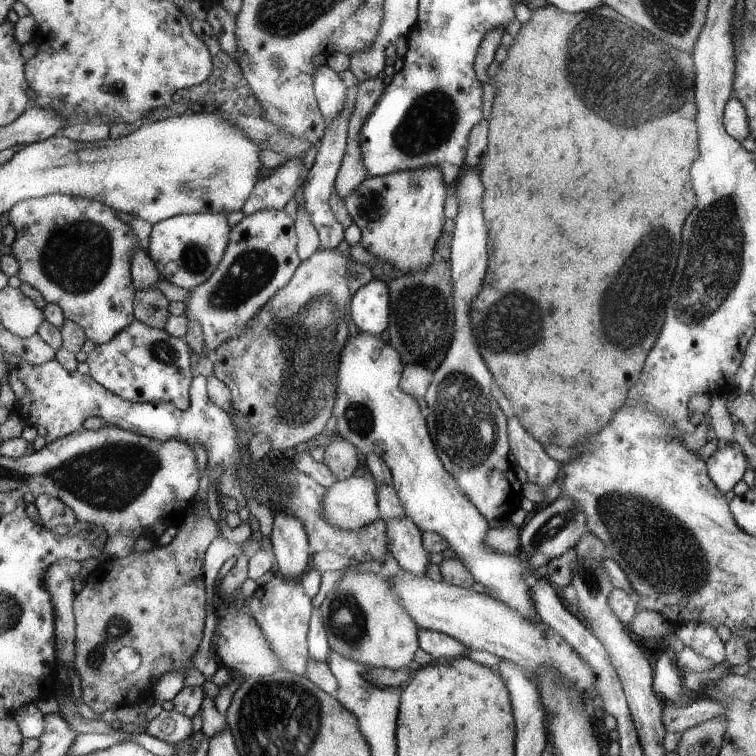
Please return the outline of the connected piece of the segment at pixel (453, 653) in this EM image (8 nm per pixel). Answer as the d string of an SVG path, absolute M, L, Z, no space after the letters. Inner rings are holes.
M428 628L420 630L420 646L434 660L446 658L451 661L453 658L464 657L464 654L469 654L470 651L461 641L454 640L454 637Z

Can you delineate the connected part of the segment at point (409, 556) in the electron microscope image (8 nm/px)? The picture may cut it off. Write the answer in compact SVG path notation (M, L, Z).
M406 515L385 520L389 536L389 552L402 570L414 573L414 576L426 576L429 565L428 551L422 544L419 526Z

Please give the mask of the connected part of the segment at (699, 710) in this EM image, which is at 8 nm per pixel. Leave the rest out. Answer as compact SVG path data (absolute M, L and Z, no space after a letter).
M705 696L693 697L687 704L670 704L663 708L662 722L668 732L684 732L701 722L724 714L724 704Z

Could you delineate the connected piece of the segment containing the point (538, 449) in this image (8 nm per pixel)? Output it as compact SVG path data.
M516 415L510 418L508 429L515 462L526 472L528 482L550 488L558 478L561 463L544 451L544 446L534 436L530 436Z

